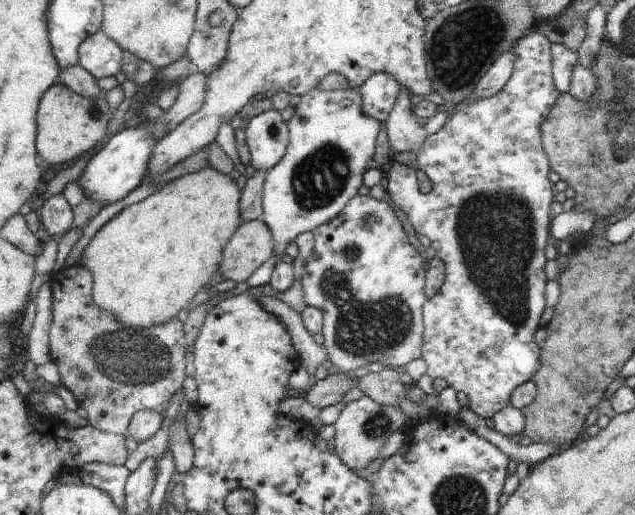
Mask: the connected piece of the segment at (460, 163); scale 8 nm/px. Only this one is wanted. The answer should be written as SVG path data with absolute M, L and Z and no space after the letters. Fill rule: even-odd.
M539 31L529 32L521 38L511 51L515 53L517 60L514 62L511 76L507 84L503 86L503 90L500 90L499 94L494 94L491 98L485 98L485 100L464 100L456 104L454 106L455 112L449 118L447 117L447 121L441 130L436 134L429 135L427 144L423 146L421 152L417 153L417 168L395 162L389 170L388 192L391 194L392 200L407 214L417 232L428 236L437 258L445 264L443 284L437 290L437 294L433 294L433 298L428 299L428 304L424 310L426 322L424 359L430 366L429 375L433 379L441 378L441 380L445 380L457 392L466 394L469 399L467 407L484 419L492 418L496 412L509 407L513 390L527 381L531 381L540 366L542 348L536 341L535 333L542 326L541 315L546 308L545 284L548 280L545 273L545 246L547 246L547 240L549 240L547 236L549 236L552 220L549 205L553 202L552 183L547 177L550 166L540 132L545 118L549 116L551 108L555 106L555 102L560 95L557 86L553 84L553 72L551 72L553 60L550 48L551 43ZM420 170L425 172L432 180L432 191L426 194L421 192L421 188L419 188L417 173Z

